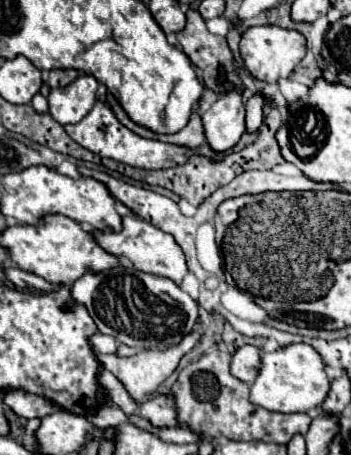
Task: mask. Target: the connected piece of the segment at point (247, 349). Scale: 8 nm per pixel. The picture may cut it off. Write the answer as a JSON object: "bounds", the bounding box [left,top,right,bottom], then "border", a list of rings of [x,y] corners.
{"bounds":[231,346,261,384],"border":[[[243,346],[233,354],[231,360],[231,374],[235,378],[239,378],[245,384],[253,384],[253,380],[257,378],[257,372],[261,368],[261,356],[259,356],[259,348],[255,346]]]}

